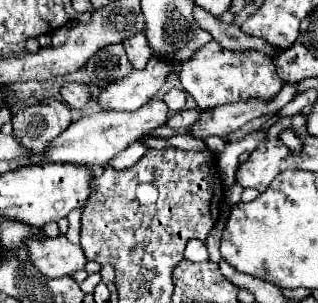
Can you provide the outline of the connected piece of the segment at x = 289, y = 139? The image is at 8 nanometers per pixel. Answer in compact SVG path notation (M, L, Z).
M285 129L285 131L279 135L279 141L285 143L293 153L295 153L295 151L297 151L297 153L301 151L301 139L299 139L299 135L291 129Z

